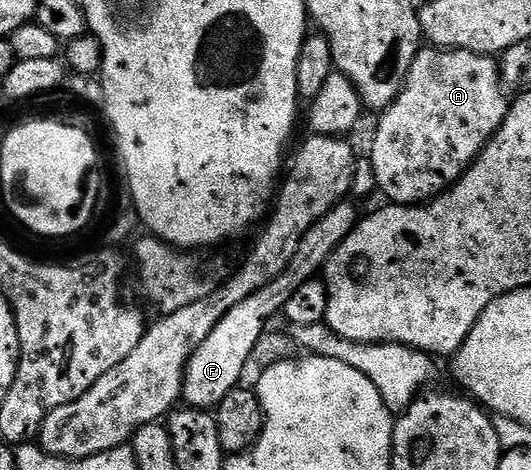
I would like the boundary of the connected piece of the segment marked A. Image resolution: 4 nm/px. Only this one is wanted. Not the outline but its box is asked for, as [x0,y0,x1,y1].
[370,48,510,206]

